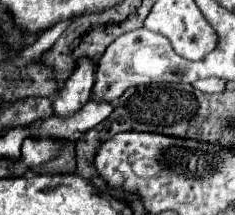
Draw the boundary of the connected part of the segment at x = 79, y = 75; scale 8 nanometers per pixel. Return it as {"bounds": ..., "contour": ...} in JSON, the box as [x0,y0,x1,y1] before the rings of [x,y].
{"bounds":[53,58,95,118],"contour":[[[81,58],[67,84],[59,90],[59,98],[53,102],[55,114],[63,118],[75,114],[89,100],[93,82],[95,82],[95,64],[87,58]]]}

